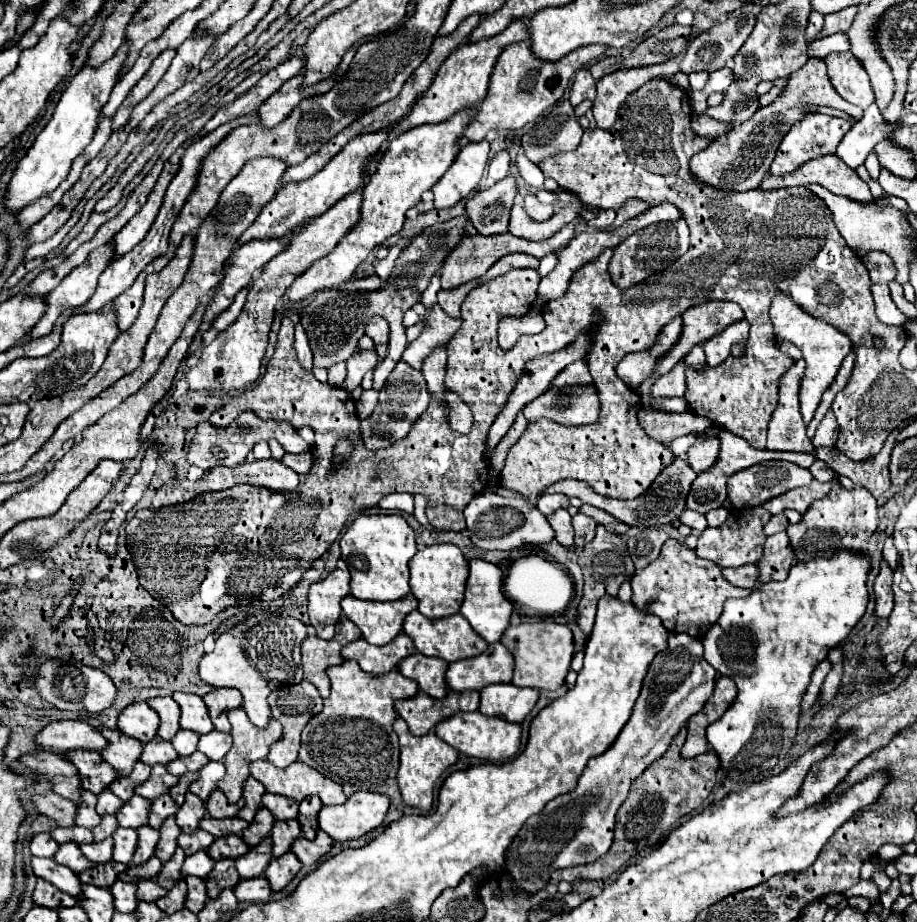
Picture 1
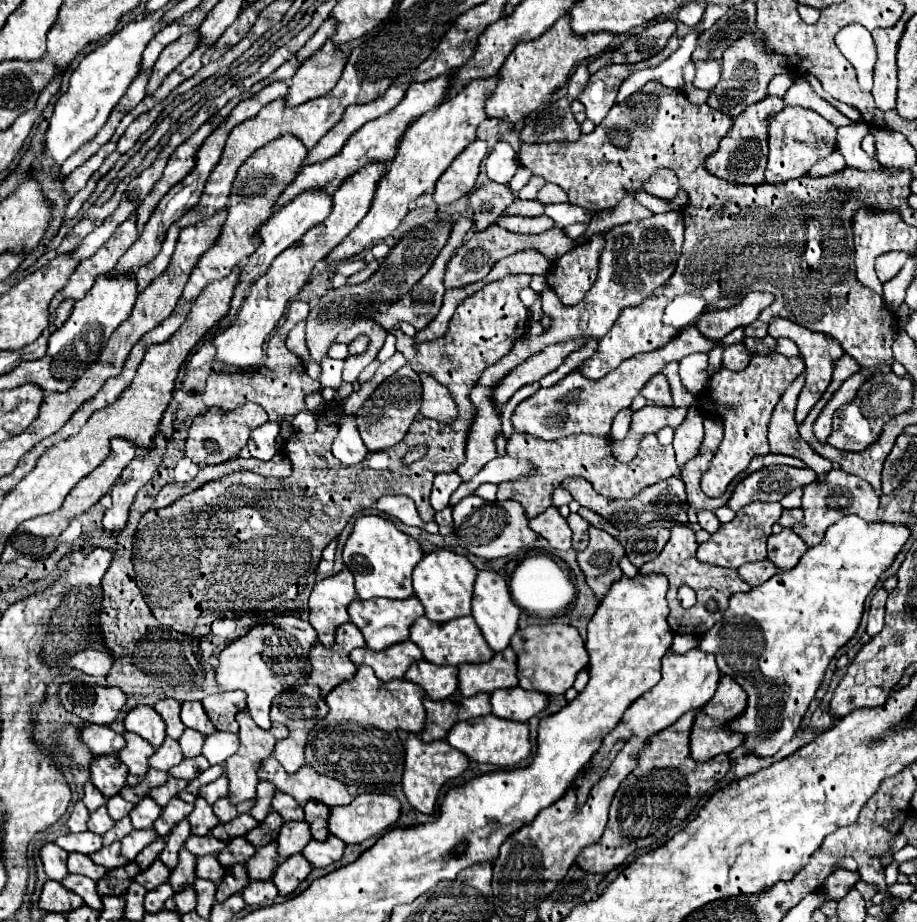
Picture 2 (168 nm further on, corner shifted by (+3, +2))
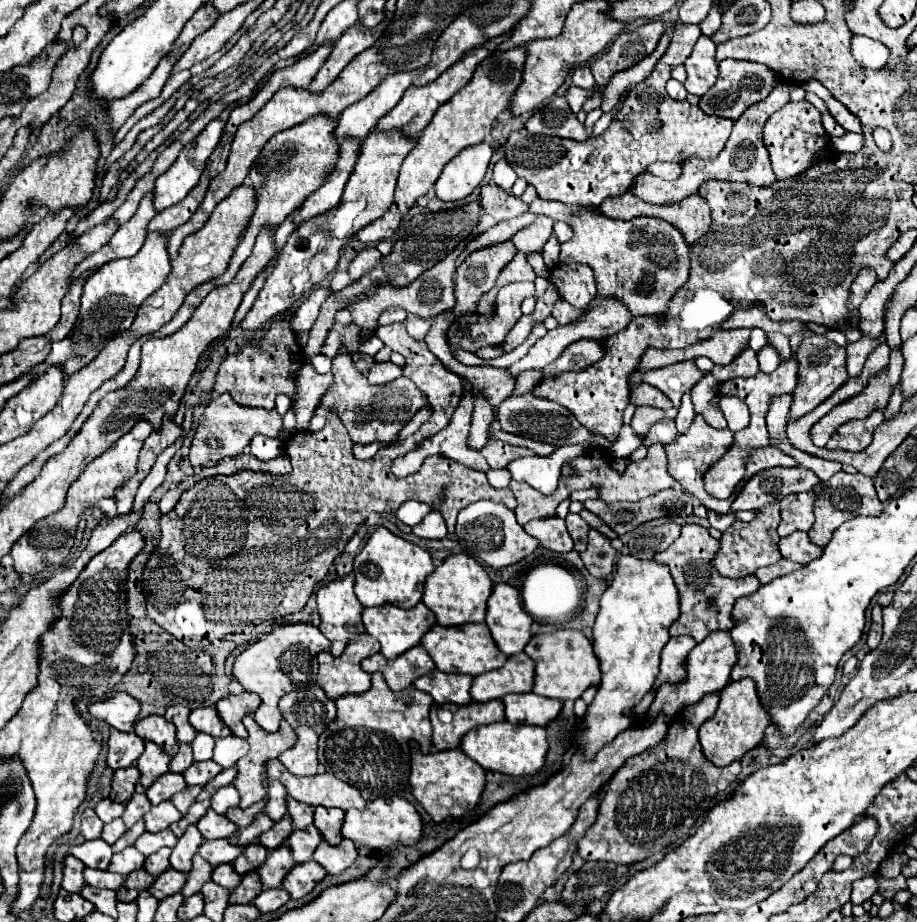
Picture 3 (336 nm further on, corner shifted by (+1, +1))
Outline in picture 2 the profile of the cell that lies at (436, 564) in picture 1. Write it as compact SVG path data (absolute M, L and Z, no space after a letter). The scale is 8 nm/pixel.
M438 549L430 555L424 555L414 569L412 581L414 581L414 595L422 601L426 609L426 617L436 623L448 623L452 619L470 615L472 587L474 587L476 575L478 575L478 569L468 561L468 557L456 555L454 551Z

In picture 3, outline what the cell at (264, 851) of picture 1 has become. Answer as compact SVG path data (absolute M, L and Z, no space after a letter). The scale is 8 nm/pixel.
M286 844L270 850L266 862L262 864L262 868L258 868L262 886L278 888L282 884L282 878L286 876L286 872L290 872L290 868L294 868L294 866L296 866L294 858L290 856L290 848Z

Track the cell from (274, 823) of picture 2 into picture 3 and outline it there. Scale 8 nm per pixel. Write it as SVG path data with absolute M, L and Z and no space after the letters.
M284 814L280 822L276 822L268 832L264 832L264 834L258 838L258 842L260 842L264 848L272 850L272 848L278 848L278 846L286 840L286 836L288 836L290 832L292 832L292 820L290 820L288 814Z

